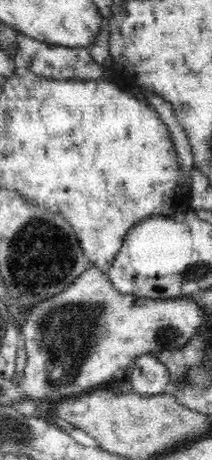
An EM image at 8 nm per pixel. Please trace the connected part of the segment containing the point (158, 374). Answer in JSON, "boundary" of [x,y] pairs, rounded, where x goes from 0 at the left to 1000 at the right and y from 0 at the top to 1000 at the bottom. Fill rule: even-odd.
{"boundary":[[[722,770],[660,772],[604,824],[618,848],[670,861],[774,857],[807,837],[802,807]]]}

